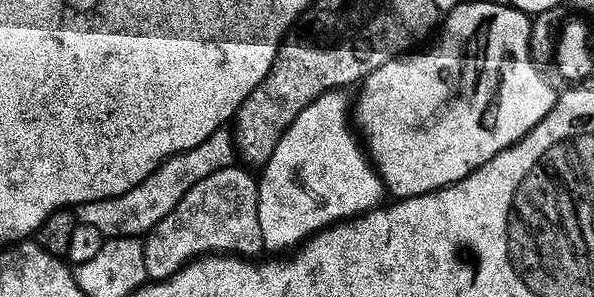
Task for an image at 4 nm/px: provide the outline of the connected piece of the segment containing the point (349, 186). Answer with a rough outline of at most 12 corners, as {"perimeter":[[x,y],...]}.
{"perimeter":[[347,96],[305,107],[261,171],[272,254],[384,204]]}

